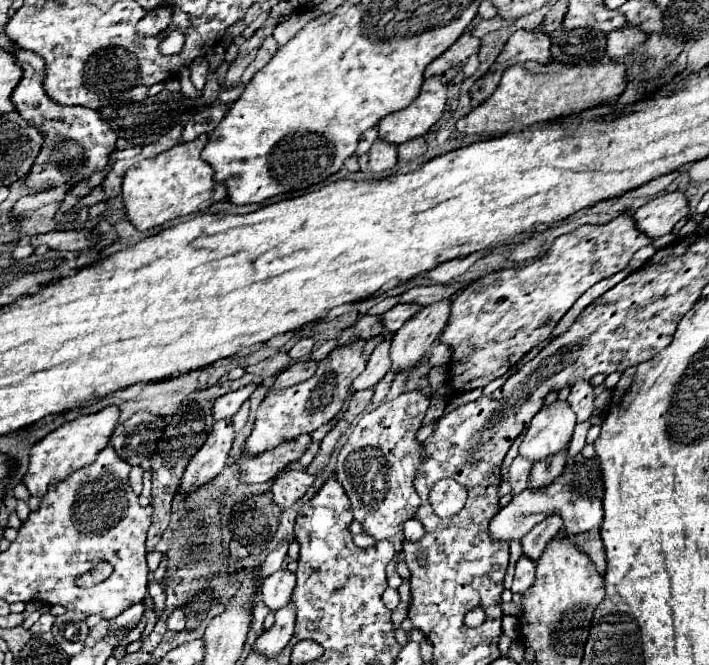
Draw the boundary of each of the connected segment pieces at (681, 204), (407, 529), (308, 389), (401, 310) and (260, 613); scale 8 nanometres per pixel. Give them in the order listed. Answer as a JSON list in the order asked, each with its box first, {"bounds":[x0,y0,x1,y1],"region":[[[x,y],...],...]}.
[{"bounds":[633,192,689,240],"region":[[[669,192],[641,206],[633,214],[633,218],[635,218],[637,228],[655,240],[659,236],[669,234],[673,226],[687,214],[689,214],[689,204],[687,204],[685,194]]]},{"bounds":[403,518,423,540],"region":[[[411,518],[411,520],[407,520],[405,524],[403,524],[403,534],[409,538],[409,540],[421,540],[421,536],[423,536],[423,526],[421,526],[421,522],[419,520],[415,520],[415,518]]]},{"bounds":[243,342,367,456],"region":[[[353,342],[339,346],[329,358],[319,362],[319,370],[303,384],[295,384],[283,390],[271,390],[257,408],[255,426],[247,438],[243,450],[249,456],[263,454],[277,448],[281,442],[295,440],[301,434],[311,434],[319,426],[331,422],[343,408],[345,400],[351,396],[351,382],[363,372],[367,360],[363,354],[363,342]]]},{"bounds":[381,304,421,334],"region":[[[399,304],[399,306],[391,308],[389,312],[385,312],[381,316],[381,320],[387,326],[387,330],[391,334],[395,334],[403,326],[403,322],[407,322],[409,318],[413,318],[419,310],[421,310],[421,306],[415,306],[415,304]]]},{"bounds":[253,596,271,634],"region":[[[257,596],[255,600],[255,608],[253,608],[253,628],[257,630],[257,634],[263,634],[263,620],[271,610],[261,602],[261,596]]]}]

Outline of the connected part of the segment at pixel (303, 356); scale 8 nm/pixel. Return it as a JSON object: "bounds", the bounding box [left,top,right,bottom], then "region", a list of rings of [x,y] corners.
{"bounds":[289,338,313,360],"region":[[[305,338],[305,340],[299,340],[291,350],[289,350],[289,356],[293,358],[293,360],[307,360],[307,356],[311,354],[311,350],[313,350],[313,340],[311,338]]]}

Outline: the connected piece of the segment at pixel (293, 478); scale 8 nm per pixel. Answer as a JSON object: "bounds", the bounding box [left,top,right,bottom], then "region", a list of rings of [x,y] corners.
{"bounds":[271,470,315,510],"region":[[[303,470],[283,472],[271,490],[275,504],[283,510],[291,508],[299,498],[303,498],[307,494],[307,490],[313,486],[313,482],[315,482],[315,478],[309,472],[303,472]]]}

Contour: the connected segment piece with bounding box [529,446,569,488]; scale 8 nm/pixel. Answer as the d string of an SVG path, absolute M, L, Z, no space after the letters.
M565 446L559 454L547 456L543 462L537 462L533 466L533 472L529 478L529 488L541 488L541 486L547 486L551 480L555 480L565 468L567 450L569 450L569 446Z

